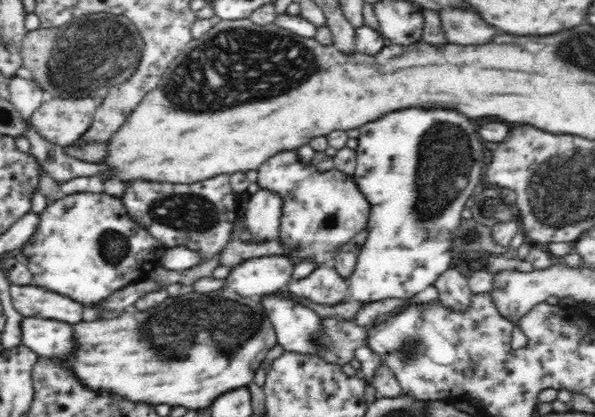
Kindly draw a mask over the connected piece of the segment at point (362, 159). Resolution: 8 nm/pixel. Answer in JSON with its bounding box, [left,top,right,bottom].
[349,107,485,303]

